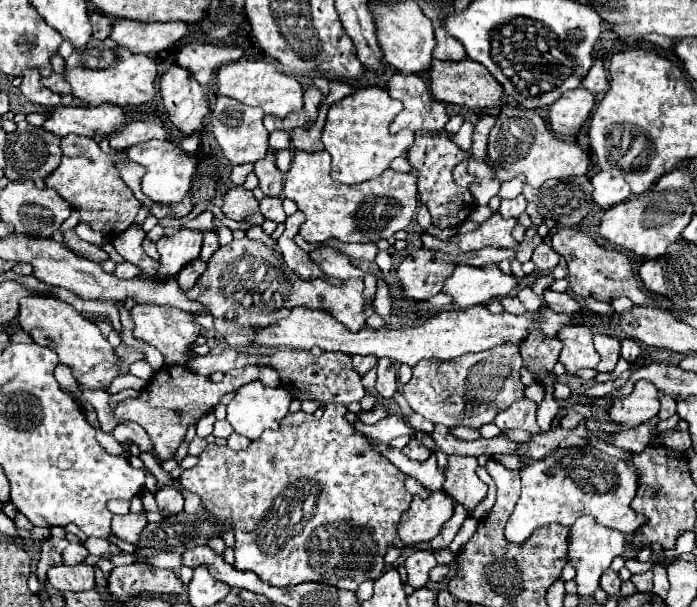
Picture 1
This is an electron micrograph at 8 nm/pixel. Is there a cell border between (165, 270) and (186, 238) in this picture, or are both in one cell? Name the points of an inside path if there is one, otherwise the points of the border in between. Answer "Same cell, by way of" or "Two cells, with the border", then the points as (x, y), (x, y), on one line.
Same cell, by way of (179, 256)

